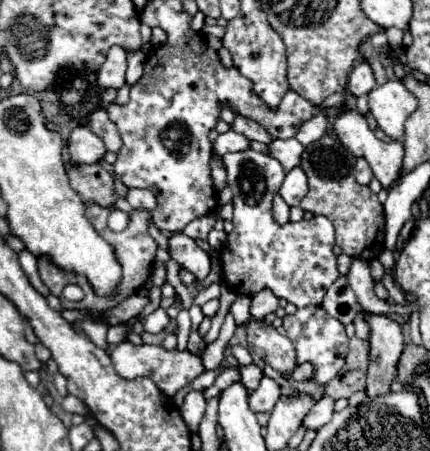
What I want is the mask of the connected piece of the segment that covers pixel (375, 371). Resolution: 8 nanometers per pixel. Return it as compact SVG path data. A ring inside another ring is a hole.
M366 315L370 323L370 365L368 365L368 397L386 395L398 373L398 361L404 351L402 327L386 315Z

